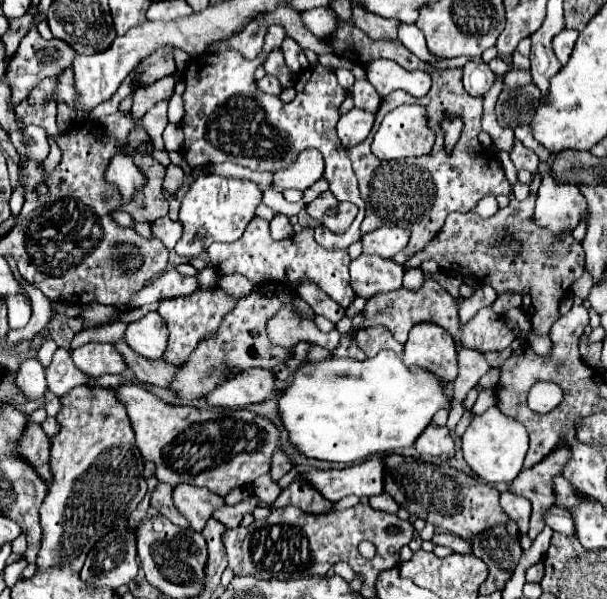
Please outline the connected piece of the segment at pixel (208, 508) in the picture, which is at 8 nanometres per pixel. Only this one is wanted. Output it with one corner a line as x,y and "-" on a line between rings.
181,483
173,489
173,499
179,513
187,517
187,521
191,523
191,529
197,533
203,531
203,525
213,515
213,511
225,505
223,497
211,493
209,489
199,489
187,483

